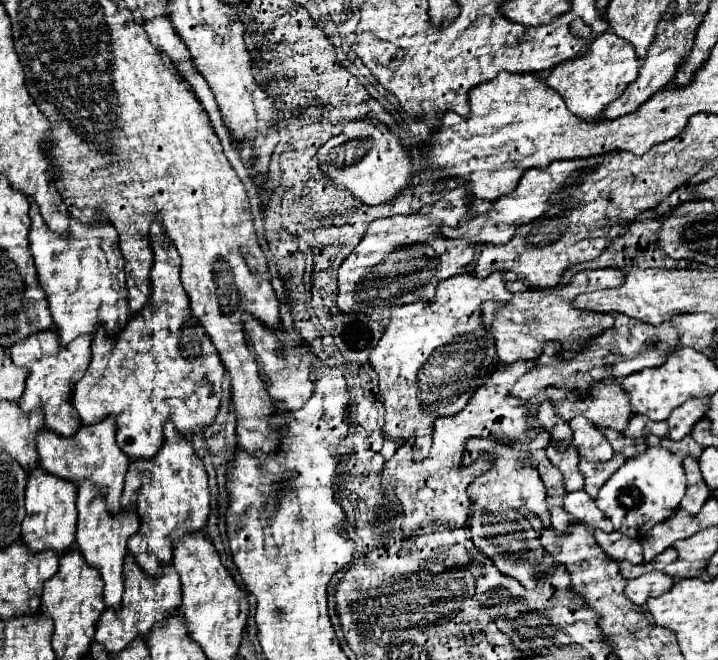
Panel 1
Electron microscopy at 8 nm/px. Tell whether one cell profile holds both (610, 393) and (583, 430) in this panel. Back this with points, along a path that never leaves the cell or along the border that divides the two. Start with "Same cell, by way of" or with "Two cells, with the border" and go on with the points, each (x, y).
Two cells, with the border (569, 421), (576, 416), (584, 415), (595, 427), (603, 431)

